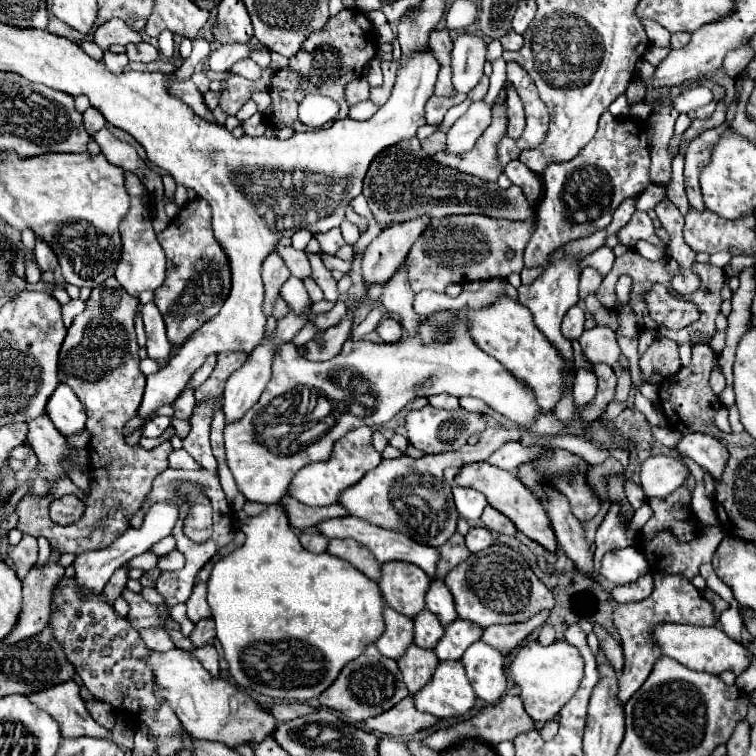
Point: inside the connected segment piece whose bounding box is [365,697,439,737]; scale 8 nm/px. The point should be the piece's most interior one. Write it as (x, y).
(404, 720)

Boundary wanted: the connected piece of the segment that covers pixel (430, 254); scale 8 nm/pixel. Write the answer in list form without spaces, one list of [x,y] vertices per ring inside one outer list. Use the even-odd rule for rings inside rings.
[[[449,215],[431,219],[429,227],[415,241],[407,255],[409,281],[413,293],[423,289],[443,293],[449,283],[471,283],[487,281],[493,277],[507,279],[511,273],[523,269],[523,249],[535,231],[535,217],[531,221],[507,221],[491,219],[485,215]],[[513,249],[515,259],[507,261],[505,251]]]

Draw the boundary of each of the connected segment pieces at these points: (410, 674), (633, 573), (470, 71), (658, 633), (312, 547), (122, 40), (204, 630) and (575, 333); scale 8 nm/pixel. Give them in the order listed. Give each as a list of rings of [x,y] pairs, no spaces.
[[[411,645],[407,653],[397,661],[397,665],[403,673],[409,693],[415,695],[417,689],[421,689],[431,679],[431,673],[435,673],[435,665],[439,665],[439,659],[431,649],[419,649],[417,645]]]
[[[625,547],[603,555],[599,573],[603,573],[603,577],[611,583],[623,585],[637,581],[643,573],[649,573],[649,565],[637,547]]]
[[[461,35],[453,41],[451,69],[453,89],[457,93],[469,93],[483,77],[487,45],[477,35]]]
[[[659,625],[653,631],[655,643],[661,647],[663,655],[683,663],[685,667],[693,671],[707,671],[711,675],[721,675],[723,671],[733,671],[735,675],[741,675],[749,663],[751,655],[745,649],[743,643],[733,641],[723,633],[721,627],[691,627],[691,625]]]
[[[317,531],[301,533],[301,535],[299,535],[299,541],[301,541],[301,545],[303,545],[307,551],[311,551],[311,553],[325,553],[325,551],[327,551],[327,543],[329,543],[329,539],[323,537],[323,535],[317,533]]]
[[[111,19],[107,23],[103,23],[97,31],[95,31],[95,43],[101,47],[101,49],[107,49],[111,45],[129,45],[129,43],[141,43],[143,37],[141,33],[133,31],[131,27],[127,27],[125,21],[119,21],[119,19]]]
[[[209,617],[209,619],[199,621],[199,623],[195,625],[195,629],[193,629],[193,633],[191,633],[189,639],[191,639],[197,647],[203,647],[203,645],[213,643],[213,639],[215,639],[215,623],[213,623],[213,619]]]
[[[579,305],[571,307],[571,309],[567,311],[563,323],[561,323],[561,333],[563,333],[563,337],[567,337],[569,341],[579,339],[581,333],[583,333],[583,329],[585,329],[583,323],[585,323],[585,311],[583,311]]]

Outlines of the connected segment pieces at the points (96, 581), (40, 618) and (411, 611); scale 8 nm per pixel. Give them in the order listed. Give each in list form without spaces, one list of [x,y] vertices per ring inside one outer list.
[[[153,503],[149,507],[149,511],[145,513],[145,519],[143,519],[143,525],[139,529],[127,529],[127,533],[123,533],[121,537],[115,539],[115,543],[111,543],[107,549],[101,549],[101,551],[91,551],[91,553],[83,553],[75,559],[75,575],[77,575],[77,581],[83,589],[87,591],[93,591],[93,593],[101,593],[103,587],[107,585],[109,577],[113,575],[115,569],[119,569],[121,565],[129,563],[133,557],[149,551],[157,541],[165,539],[167,535],[171,535],[175,523],[179,519],[179,505],[177,503]]]
[[[51,551],[45,565],[35,565],[23,579],[23,611],[19,625],[3,643],[17,643],[31,635],[37,635],[47,627],[49,621],[49,597],[55,581],[65,573],[65,567],[59,565],[59,553]]]
[[[401,561],[385,563],[379,587],[389,607],[413,619],[417,617],[417,613],[425,609],[425,593],[431,585],[431,579],[419,567],[415,567],[415,573],[407,571],[409,571],[407,563]]]

